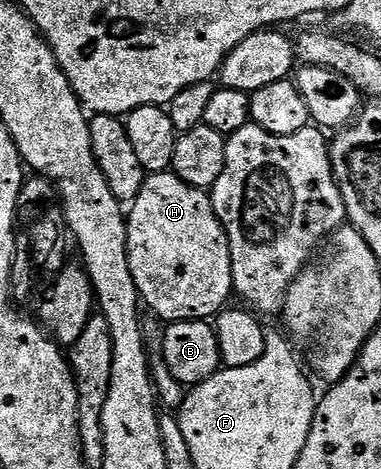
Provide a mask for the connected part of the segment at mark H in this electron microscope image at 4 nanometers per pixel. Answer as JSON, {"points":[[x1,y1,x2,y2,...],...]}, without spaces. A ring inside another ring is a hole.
{"points":[[153,173,146,178,139,197,133,200,127,211,127,254,129,255,129,264,131,265,131,277,135,277,135,285,137,286,137,291,141,294,142,304,148,310,150,307,159,318,165,319,164,322,166,324,191,321,192,319,212,320,230,302,230,300,228,301,229,295,231,299,231,296,234,294,229,238,219,221,219,217,215,213,212,198,202,188,187,185,175,174]]}

